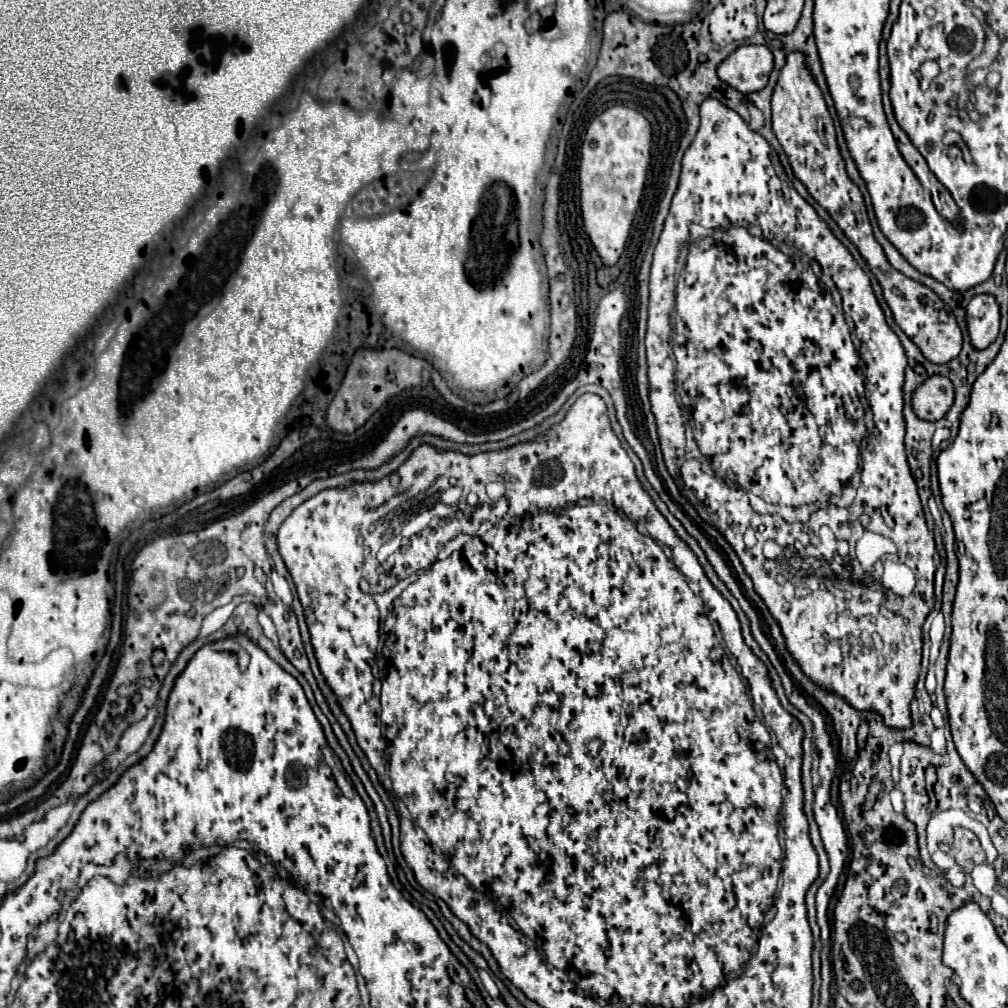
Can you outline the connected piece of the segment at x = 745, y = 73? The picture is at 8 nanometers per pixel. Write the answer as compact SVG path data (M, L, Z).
M740 46L720 66L718 76L742 94L758 92L768 84L774 68L772 52L762 46Z

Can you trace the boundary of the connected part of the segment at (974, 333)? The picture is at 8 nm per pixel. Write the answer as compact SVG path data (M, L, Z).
M980 294L968 302L966 326L968 326L970 344L976 350L984 350L996 340L1000 326L1000 310L994 296Z

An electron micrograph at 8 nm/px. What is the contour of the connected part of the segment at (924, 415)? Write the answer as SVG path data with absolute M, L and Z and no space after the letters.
M930 376L912 394L914 414L922 420L940 420L954 402L954 386L946 376Z

